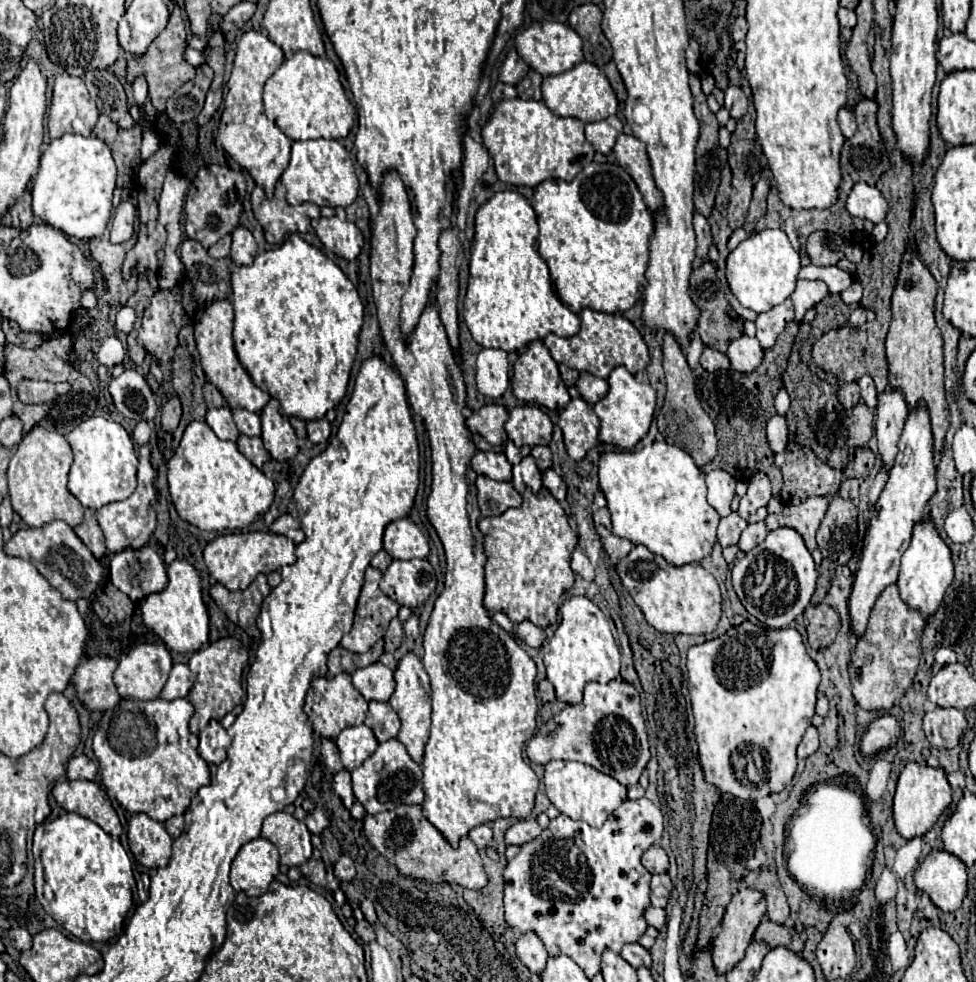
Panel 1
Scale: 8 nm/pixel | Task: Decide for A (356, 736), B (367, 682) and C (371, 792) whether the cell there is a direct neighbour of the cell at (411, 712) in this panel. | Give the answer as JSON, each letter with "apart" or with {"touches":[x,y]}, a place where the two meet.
{"A":"apart","B":{"touches":[394,687]},"C":{"touches":[407,750]}}

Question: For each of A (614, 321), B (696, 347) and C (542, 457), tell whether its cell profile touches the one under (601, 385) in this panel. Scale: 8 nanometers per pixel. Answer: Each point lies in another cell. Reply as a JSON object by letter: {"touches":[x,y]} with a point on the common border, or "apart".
{"A":{"touches":[594,375]},"B":"apart","C":"apart"}

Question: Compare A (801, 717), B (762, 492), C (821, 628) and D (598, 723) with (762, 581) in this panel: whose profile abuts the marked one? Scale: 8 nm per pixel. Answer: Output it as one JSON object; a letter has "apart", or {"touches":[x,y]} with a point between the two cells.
{"A":{"touches":[775,629]},"B":"apart","C":{"touches":[803,611]},"D":"apart"}

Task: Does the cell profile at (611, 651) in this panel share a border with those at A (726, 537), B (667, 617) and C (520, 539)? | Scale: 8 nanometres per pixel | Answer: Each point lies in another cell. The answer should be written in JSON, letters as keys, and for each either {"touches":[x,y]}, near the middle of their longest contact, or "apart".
{"A":"apart","B":"apart","C":{"touches":[558,610]}}

